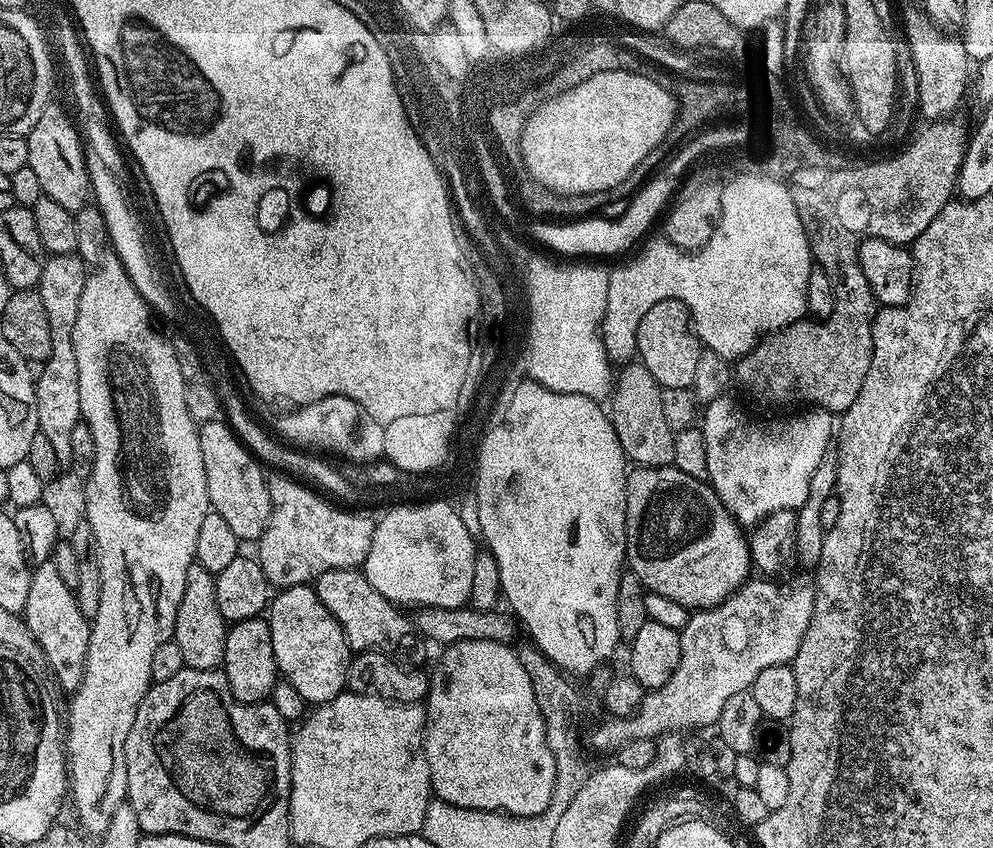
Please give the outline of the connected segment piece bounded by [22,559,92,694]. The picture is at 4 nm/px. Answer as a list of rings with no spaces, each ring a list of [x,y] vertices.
[[[51,559],[32,568],[30,594],[26,594],[22,618],[30,634],[36,639],[43,663],[48,663],[53,678],[68,691],[68,694],[75,693],[84,680],[92,624],[78,606],[75,591],[66,586],[66,582],[62,582],[62,577],[59,576]]]

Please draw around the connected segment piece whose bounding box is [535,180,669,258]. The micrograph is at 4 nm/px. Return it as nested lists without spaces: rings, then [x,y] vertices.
[[[652,180],[649,184],[641,183],[634,195],[627,201],[624,213],[617,220],[596,220],[587,224],[587,219],[576,218],[573,224],[541,224],[535,225],[535,239],[556,252],[565,252],[568,258],[596,258],[592,256],[612,256],[615,252],[624,252],[652,223],[661,219],[668,200],[668,188],[660,180]]]

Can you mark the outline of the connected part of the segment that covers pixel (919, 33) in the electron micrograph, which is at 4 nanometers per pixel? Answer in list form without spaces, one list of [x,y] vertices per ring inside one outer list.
[[[917,10],[912,12],[904,20],[904,32],[903,35],[908,41],[908,49],[912,55],[912,61],[914,62],[914,70],[918,74],[918,102],[916,107],[919,115],[924,115],[925,121],[931,122],[934,120],[943,120],[949,117],[956,107],[960,104],[960,99],[964,96],[970,88],[970,70],[968,74],[968,67],[970,67],[970,61],[966,50],[964,49],[963,39],[954,37],[955,35],[949,34],[945,29],[939,28],[934,24],[923,11]]]

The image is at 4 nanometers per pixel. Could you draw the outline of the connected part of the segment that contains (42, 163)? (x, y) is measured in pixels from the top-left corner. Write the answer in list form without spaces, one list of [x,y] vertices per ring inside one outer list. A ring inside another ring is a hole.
[[[45,108],[42,118],[38,118],[34,130],[26,138],[28,141],[28,168],[34,170],[44,195],[49,196],[58,206],[77,212],[90,200],[90,183],[84,145],[73,117],[60,108]]]

